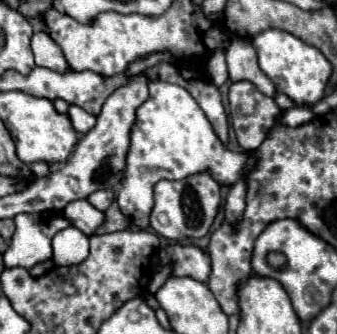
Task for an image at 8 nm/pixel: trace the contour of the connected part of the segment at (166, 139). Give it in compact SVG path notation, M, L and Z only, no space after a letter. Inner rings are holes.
M165 81L149 83L149 99L137 109L137 123L131 131L125 179L117 191L119 209L139 229L149 229L153 209L153 187L161 179L185 179L209 171L219 185L235 185L247 163L245 151L227 151L217 139L213 125L197 101L179 85Z

